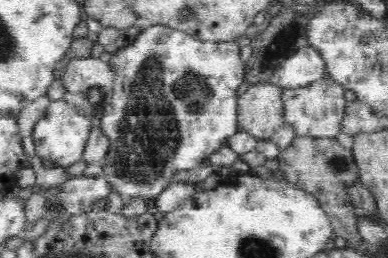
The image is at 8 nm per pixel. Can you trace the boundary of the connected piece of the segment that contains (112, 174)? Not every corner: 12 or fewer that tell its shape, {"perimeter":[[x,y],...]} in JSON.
{"perimeter":[[145,25],[108,62],[103,178],[147,205],[238,131],[235,41]]}

